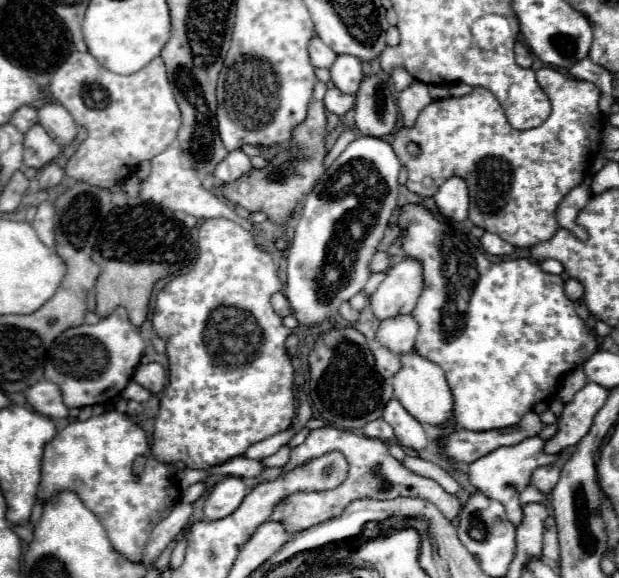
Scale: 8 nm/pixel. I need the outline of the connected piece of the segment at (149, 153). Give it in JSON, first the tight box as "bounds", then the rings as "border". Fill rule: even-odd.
{"bounds":[48,51,180,187],"border":[[[74,51],[68,57],[68,61],[52,75],[48,91],[58,103],[66,107],[66,111],[72,115],[76,125],[88,131],[88,137],[80,143],[78,151],[68,159],[64,171],[72,179],[86,181],[96,187],[120,185],[138,167],[140,161],[152,159],[158,153],[162,153],[168,145],[172,145],[180,127],[180,111],[172,95],[172,87],[162,57],[156,57],[152,63],[148,63],[144,69],[132,75],[118,75],[108,71],[104,65],[100,65],[90,53]]]}

